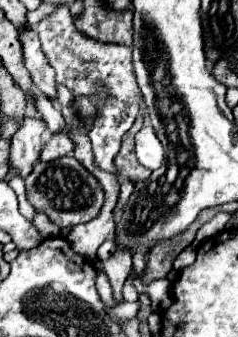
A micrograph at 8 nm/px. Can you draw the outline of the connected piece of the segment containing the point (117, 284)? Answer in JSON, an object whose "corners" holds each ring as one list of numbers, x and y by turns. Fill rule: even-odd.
{"corners":[[115,250,109,260,103,262,105,274,109,276,111,288,113,288,113,300,115,304,123,304,123,284,127,276,131,274,131,252,129,250]]}

